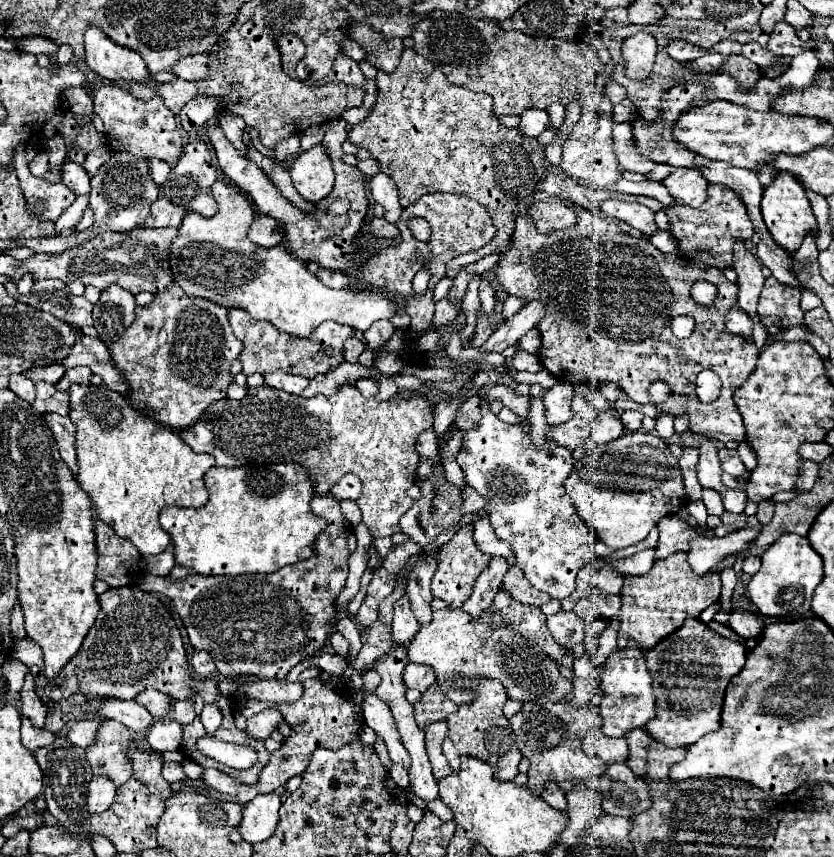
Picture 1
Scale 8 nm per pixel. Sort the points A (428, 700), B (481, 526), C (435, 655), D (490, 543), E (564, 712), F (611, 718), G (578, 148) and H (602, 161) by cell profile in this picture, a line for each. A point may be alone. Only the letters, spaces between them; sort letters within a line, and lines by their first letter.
A
B D
C
E
F
G H

